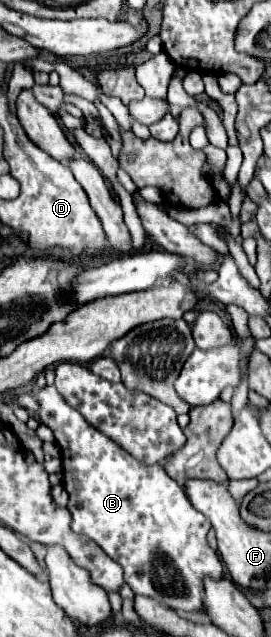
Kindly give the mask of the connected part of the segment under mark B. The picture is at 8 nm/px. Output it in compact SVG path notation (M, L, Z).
M54 385L34 389L30 395L38 401L40 423L52 429L62 451L64 487L70 495L68 511L72 513L72 531L98 543L102 551L124 569L124 581L136 595L160 599L174 611L202 611L202 577L224 577L218 553L206 543L210 521L206 521L206 517L190 505L184 489L162 469L162 465L146 465L136 457L130 457L130 453L126 453L118 443L110 441L104 433L98 433L92 425L86 425L86 419L76 409L66 405L66 399Z

